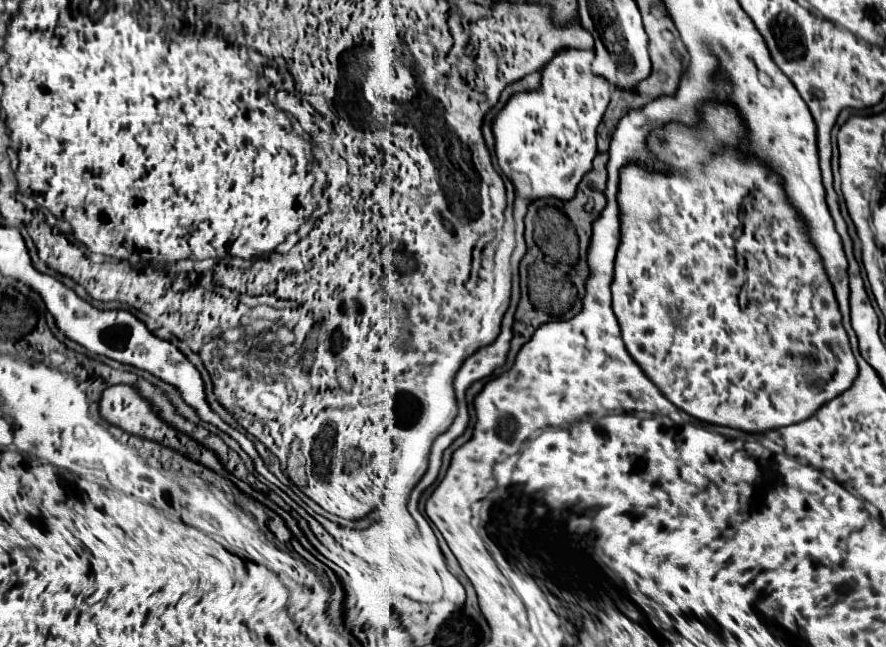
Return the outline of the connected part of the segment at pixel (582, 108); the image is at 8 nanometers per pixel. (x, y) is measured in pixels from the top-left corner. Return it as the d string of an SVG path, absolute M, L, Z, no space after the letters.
M562 48L542 70L540 90L512 94L496 114L492 132L502 172L516 188L514 222L518 250L524 256L524 214L528 202L542 196L570 200L582 176L592 170L596 154L596 128L610 104L610 82L592 72L594 50Z

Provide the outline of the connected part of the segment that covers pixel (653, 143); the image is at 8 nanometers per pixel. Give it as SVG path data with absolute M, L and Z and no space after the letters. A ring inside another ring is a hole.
M708 98L708 102L700 106L700 122L696 122L696 126L684 126L684 122L668 122L668 126L660 126L660 130L652 130L652 134L648 134L648 150L652 150L652 154L656 154L656 160L664 164L662 172L644 170L644 166L624 166L624 170L620 170L618 202L620 202L622 228L620 228L620 246L618 246L618 256L616 256L614 282L612 282L612 306L620 322L622 340L626 344L628 354L636 360L642 372L658 386L658 390L674 406L678 406L680 410L688 412L690 416L702 422L738 428L744 432L766 432L766 430L790 426L790 424L810 418L824 402L844 392L856 380L858 364L852 354L848 334L842 326L840 308L838 308L832 284L828 282L824 262L820 262L820 254L816 254L816 246L812 246L812 240L808 238L808 232L804 230L804 222L800 222L800 214L796 214L796 206L788 202L781 177L758 158L744 158L737 151L745 133L744 118L740 118L740 112L736 112L736 106L732 106L732 102L720 102L718 98ZM742 206L744 206L742 236L738 236L736 240L734 230L740 226L738 214ZM736 256L744 256L748 274L744 274ZM798 266L800 266L800 274L794 274L792 268L798 268ZM746 282L748 282L748 304L746 308L742 308L738 302L738 294Z

